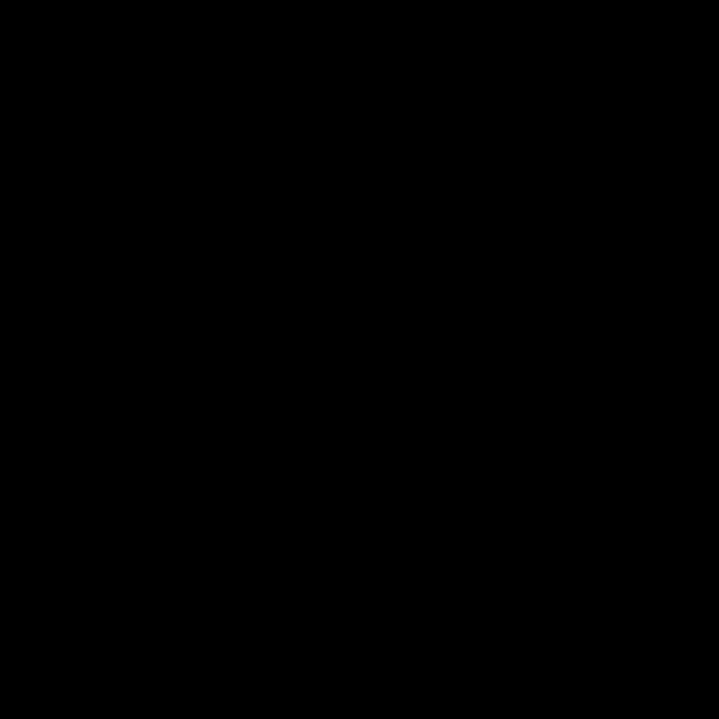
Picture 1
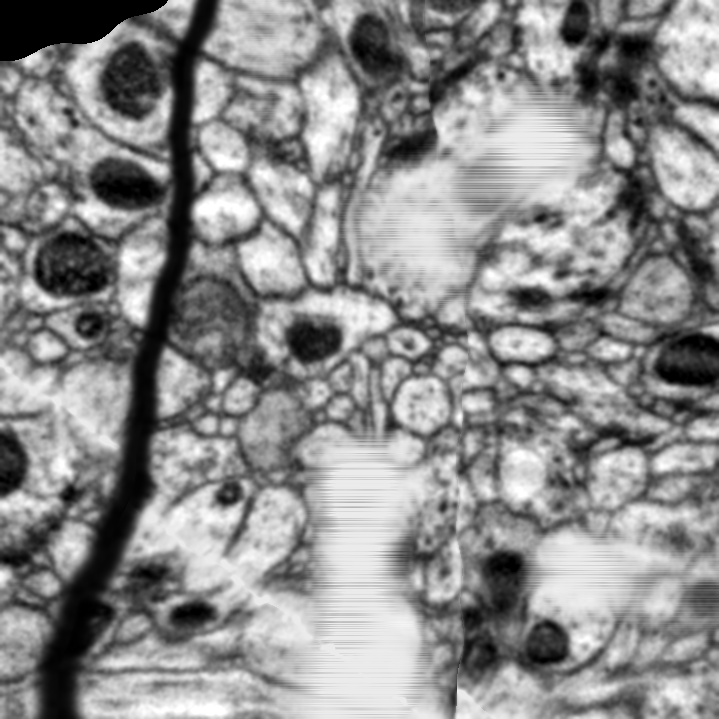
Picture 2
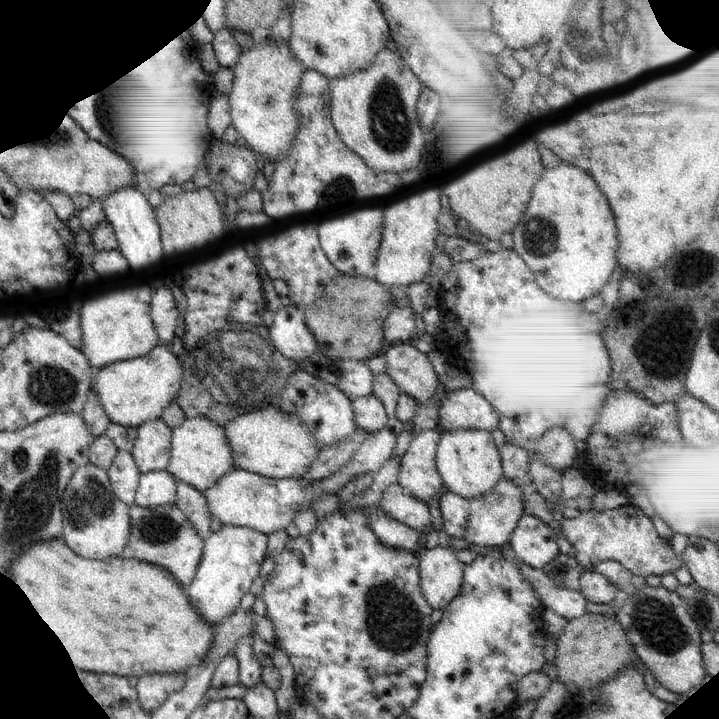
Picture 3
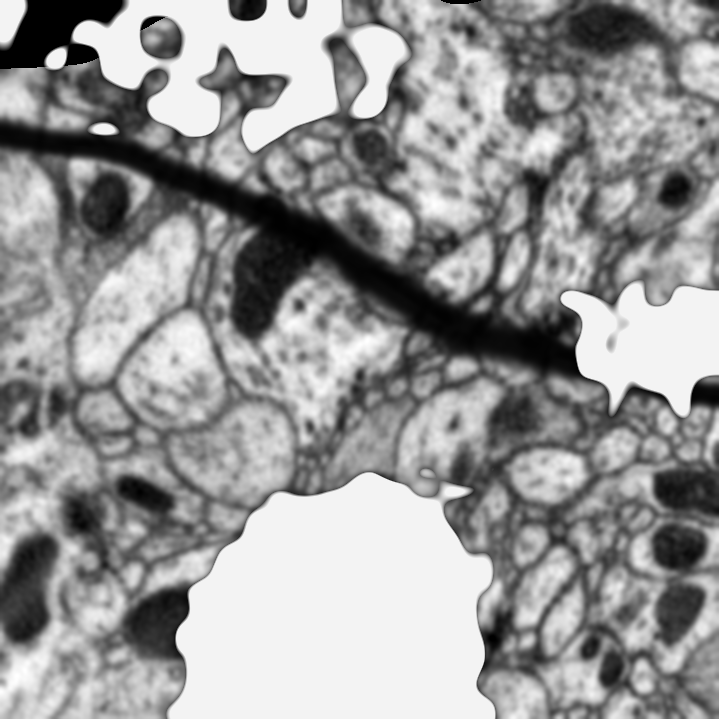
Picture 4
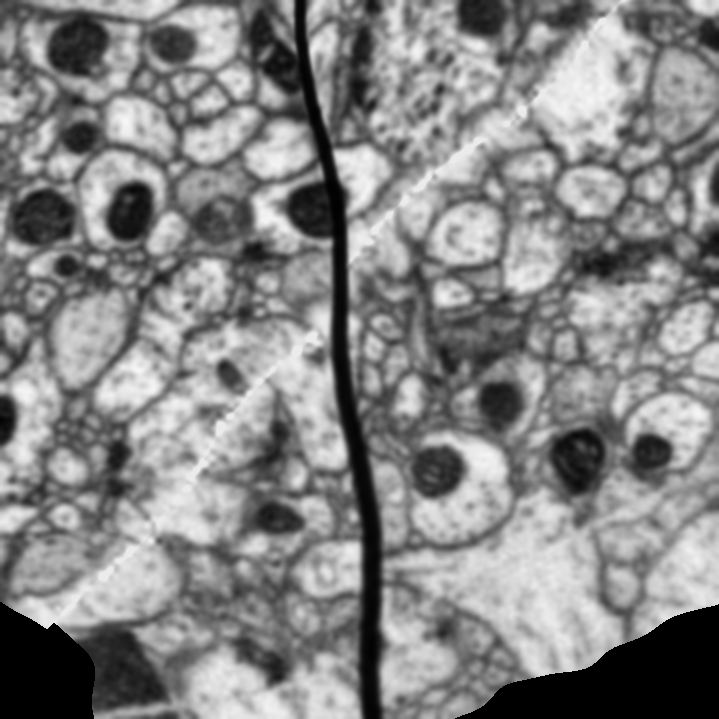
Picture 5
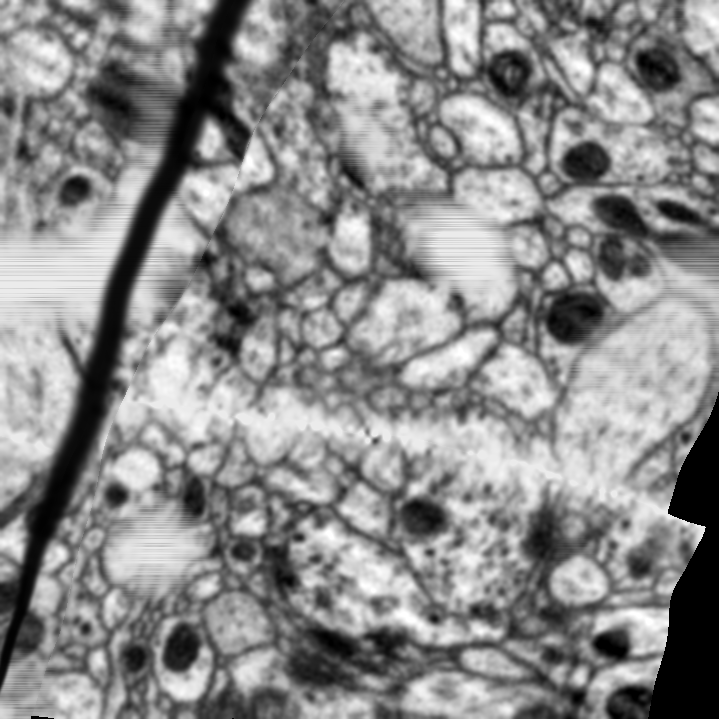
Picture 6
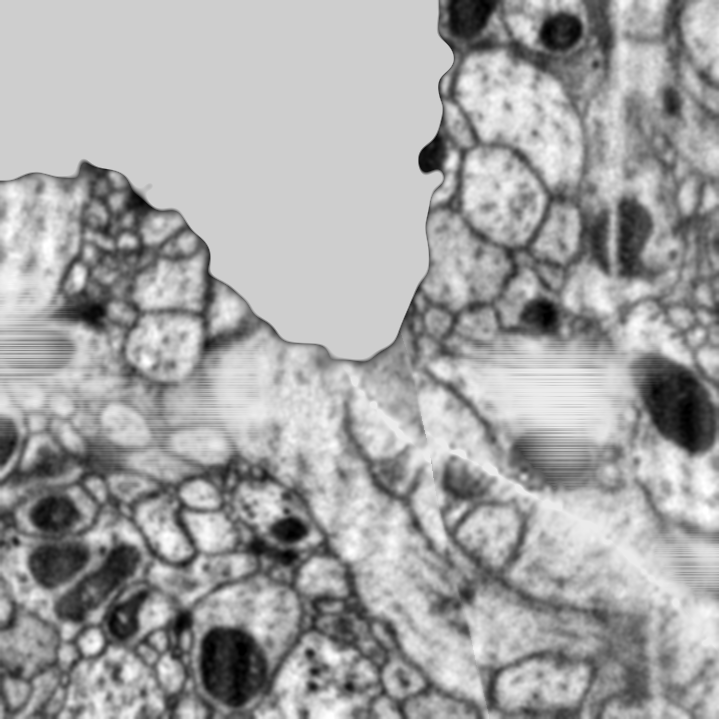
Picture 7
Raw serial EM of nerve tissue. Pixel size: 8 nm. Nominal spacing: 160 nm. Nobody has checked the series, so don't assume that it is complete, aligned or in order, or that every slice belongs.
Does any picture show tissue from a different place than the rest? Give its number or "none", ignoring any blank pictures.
none

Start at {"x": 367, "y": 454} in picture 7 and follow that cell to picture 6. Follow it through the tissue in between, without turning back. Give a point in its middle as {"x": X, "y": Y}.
{"x": 220, "y": 200}

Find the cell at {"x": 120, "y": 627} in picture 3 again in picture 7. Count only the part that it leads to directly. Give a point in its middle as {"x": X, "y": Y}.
{"x": 24, "y": 215}

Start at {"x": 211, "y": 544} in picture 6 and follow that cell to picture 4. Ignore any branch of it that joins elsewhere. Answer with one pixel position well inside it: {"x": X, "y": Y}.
{"x": 284, "y": 175}

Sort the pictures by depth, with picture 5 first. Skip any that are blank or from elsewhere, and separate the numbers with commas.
5, 2, 3, 6, 4, 7

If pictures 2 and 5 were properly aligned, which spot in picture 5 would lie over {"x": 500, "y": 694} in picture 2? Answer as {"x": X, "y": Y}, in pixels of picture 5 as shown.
{"x": 624, "y": 497}

